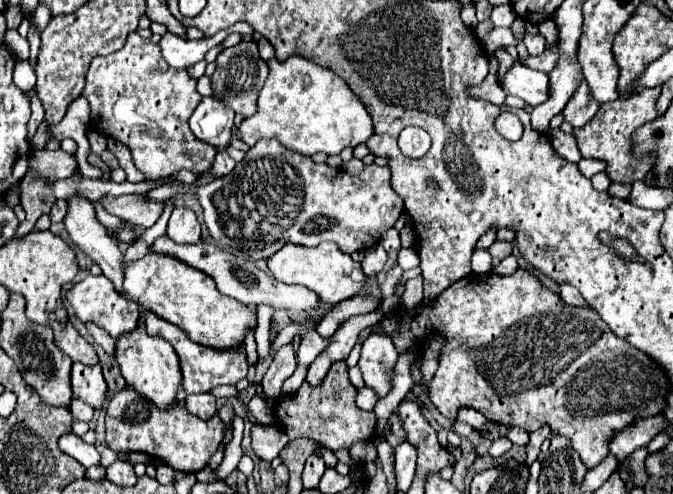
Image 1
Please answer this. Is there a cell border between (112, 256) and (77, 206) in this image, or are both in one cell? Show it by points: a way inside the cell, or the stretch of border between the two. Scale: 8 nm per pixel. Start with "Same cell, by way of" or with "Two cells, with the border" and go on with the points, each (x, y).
Same cell, by way of (93, 232)

